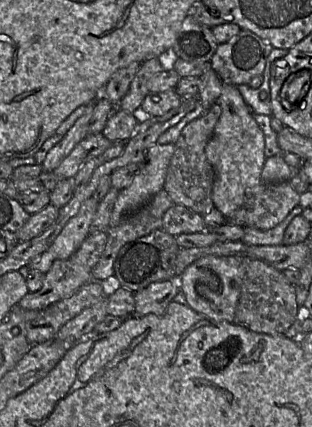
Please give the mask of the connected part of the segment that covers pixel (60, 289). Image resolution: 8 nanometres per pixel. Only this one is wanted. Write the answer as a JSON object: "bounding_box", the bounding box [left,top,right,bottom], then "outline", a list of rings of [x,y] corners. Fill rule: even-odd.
{"bounding_box":[17,231,107,311],"outline":[[[107,231],[89,234],[78,250],[68,259],[55,260],[50,270],[45,274],[41,288],[36,292],[27,293],[17,305],[25,310],[41,311],[64,298],[70,297],[82,286],[93,281],[92,270],[104,251],[107,239]]]}

